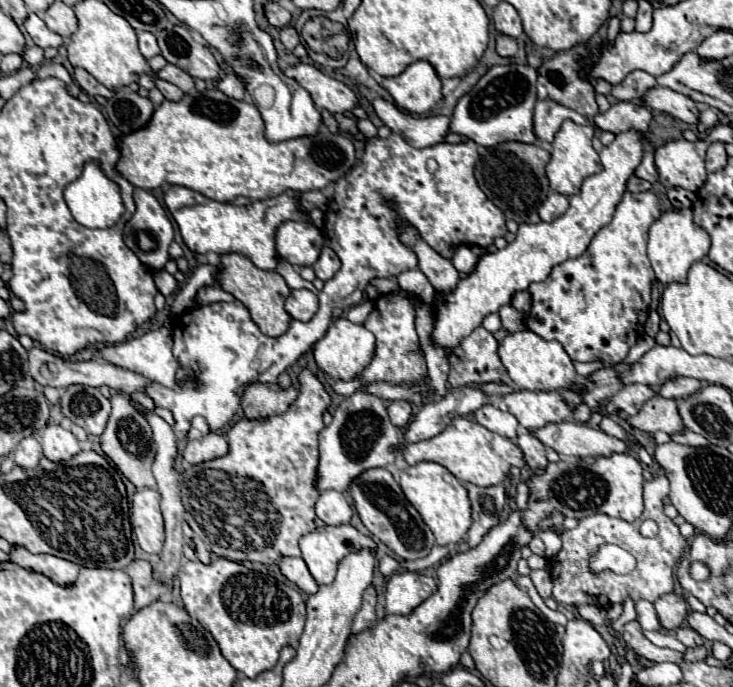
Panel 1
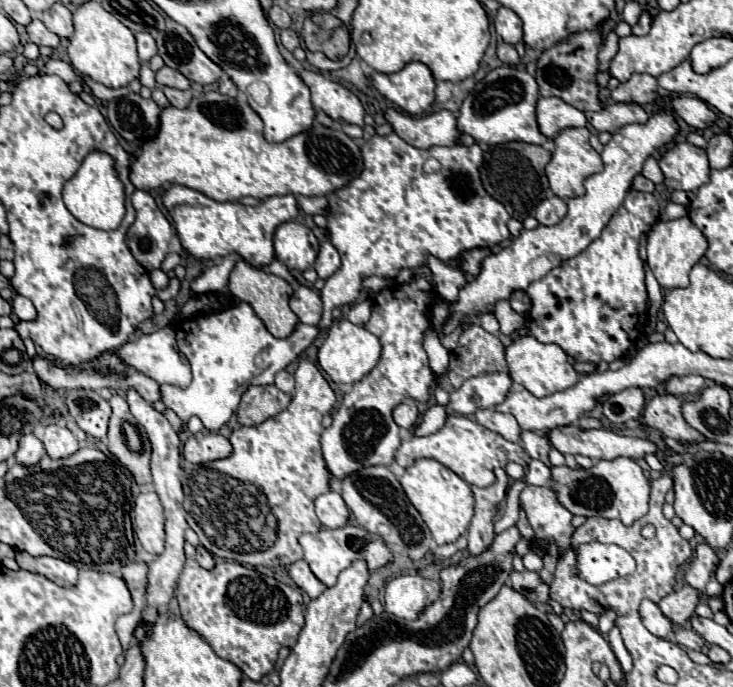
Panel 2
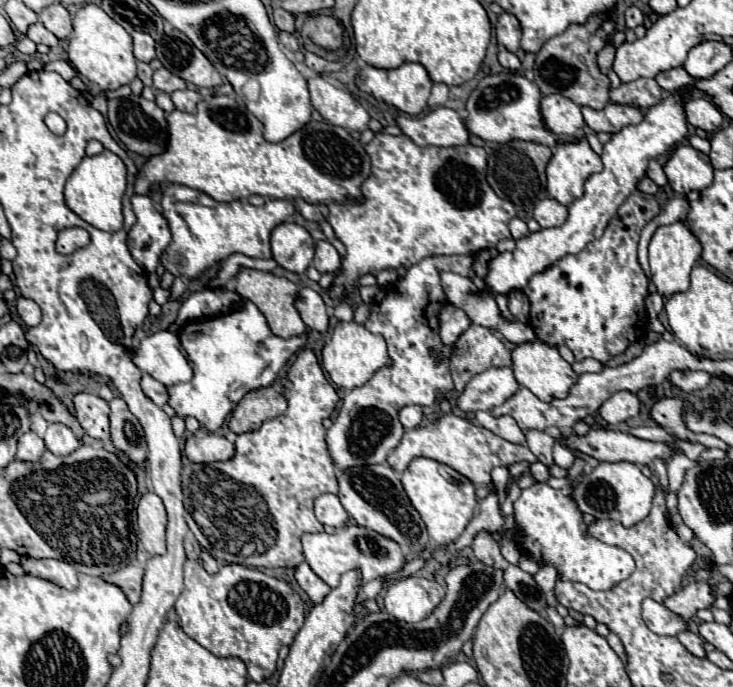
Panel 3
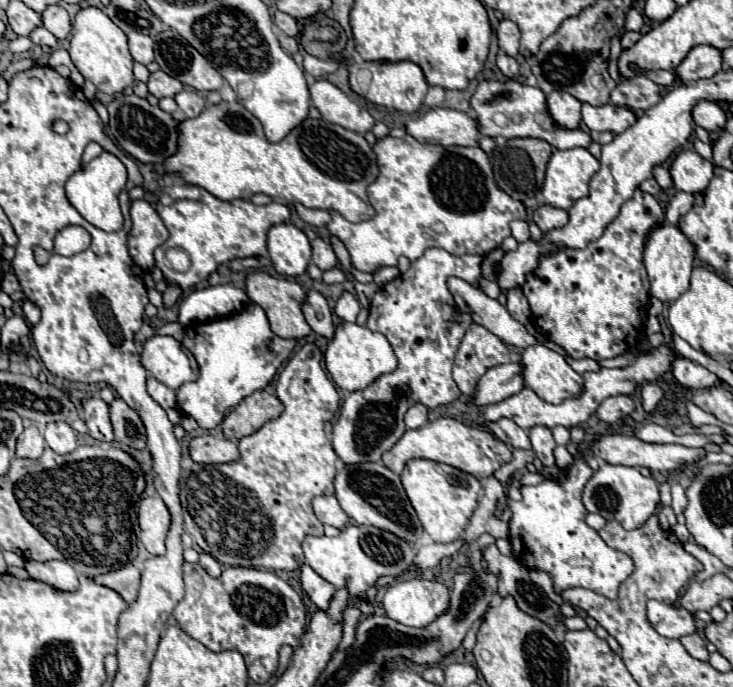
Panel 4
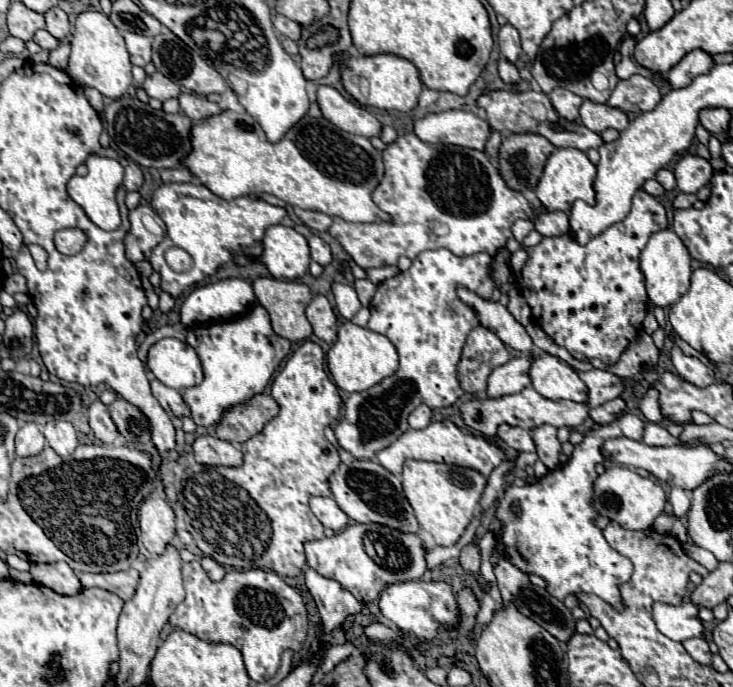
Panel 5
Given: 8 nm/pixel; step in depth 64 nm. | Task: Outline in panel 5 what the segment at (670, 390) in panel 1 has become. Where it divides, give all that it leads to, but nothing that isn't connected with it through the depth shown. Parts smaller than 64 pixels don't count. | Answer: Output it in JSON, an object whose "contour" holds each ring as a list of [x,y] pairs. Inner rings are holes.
{"contour":[[[674,346],[672,350],[672,364],[674,364],[674,370],[678,372],[678,376],[682,376],[682,380],[694,384],[694,386],[710,386],[712,382],[716,382],[716,376],[714,376],[714,370],[704,366],[698,358],[692,358],[692,356],[686,356],[680,348]]]}

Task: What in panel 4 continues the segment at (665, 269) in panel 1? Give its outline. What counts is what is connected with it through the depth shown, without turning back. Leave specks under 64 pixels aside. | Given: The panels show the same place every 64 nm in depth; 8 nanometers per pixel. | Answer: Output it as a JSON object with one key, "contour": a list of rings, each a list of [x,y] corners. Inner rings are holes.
{"contour":[[[672,224],[658,226],[650,234],[650,240],[644,250],[644,264],[650,278],[650,294],[662,302],[672,302],[682,292],[686,292],[686,288],[690,286],[690,272],[694,266],[694,258],[696,258],[694,244],[690,244],[690,240],[682,236],[682,230],[678,226],[672,226]]]}

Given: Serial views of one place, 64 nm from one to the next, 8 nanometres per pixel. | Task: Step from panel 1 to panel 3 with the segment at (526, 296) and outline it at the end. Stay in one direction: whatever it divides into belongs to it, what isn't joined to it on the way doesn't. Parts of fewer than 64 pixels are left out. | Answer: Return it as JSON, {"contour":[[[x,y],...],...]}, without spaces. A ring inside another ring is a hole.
{"contour":[[[512,290],[508,294],[508,308],[516,316],[518,322],[528,322],[528,312],[530,312],[530,302],[526,300],[526,294],[522,290]]]}

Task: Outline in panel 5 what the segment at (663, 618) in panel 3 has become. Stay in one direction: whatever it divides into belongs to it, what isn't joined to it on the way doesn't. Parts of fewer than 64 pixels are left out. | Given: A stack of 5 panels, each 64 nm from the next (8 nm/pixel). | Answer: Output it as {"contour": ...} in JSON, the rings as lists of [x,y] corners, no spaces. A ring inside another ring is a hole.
{"contour":[[[684,600],[680,606],[654,604],[652,618],[656,628],[670,640],[682,642],[686,638],[702,636],[702,622],[698,620],[698,606]]]}

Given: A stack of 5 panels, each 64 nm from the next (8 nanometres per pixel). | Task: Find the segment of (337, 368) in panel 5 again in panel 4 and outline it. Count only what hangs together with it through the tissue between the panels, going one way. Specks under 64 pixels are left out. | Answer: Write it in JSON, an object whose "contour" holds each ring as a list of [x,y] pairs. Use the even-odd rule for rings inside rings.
{"contour":[[[340,322],[336,326],[336,332],[326,346],[324,362],[326,362],[326,370],[330,372],[332,380],[342,390],[348,390],[348,392],[362,390],[370,382],[374,382],[380,374],[392,372],[396,368],[396,356],[390,348],[388,340],[382,334],[372,332],[366,326],[358,326],[352,322]]]}

